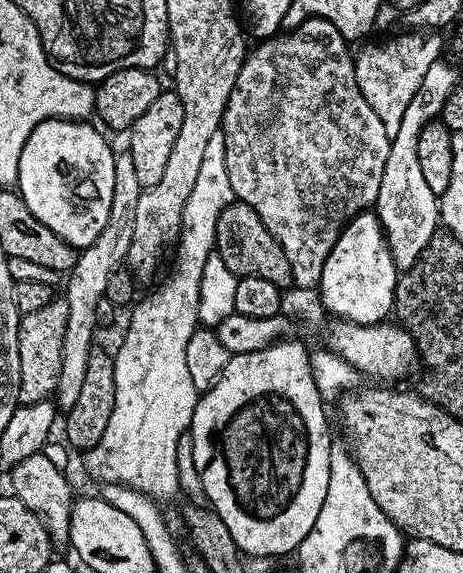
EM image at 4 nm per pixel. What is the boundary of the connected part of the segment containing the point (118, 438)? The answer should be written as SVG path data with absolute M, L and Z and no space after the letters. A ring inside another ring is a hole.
M222 133L215 134L209 139L209 144L205 147L205 158L201 160L201 168L197 171L197 181L193 184L193 192L189 192L189 200L185 200L185 208L183 209L183 224L179 228L177 235L177 262L171 275L160 286L157 294L151 294L144 302L136 301L131 314L131 323L127 326L127 335L123 338L123 343L119 346L119 351L114 351L115 359L115 403L113 404L113 416L109 416L109 425L105 427L105 436L101 436L101 440L97 440L94 448L86 451L87 470L95 478L100 478L100 483L114 484L117 486L129 486L132 490L139 490L143 494L156 500L164 500L163 498L171 498L174 494L180 493L177 466L177 442L183 433L190 431L191 421L193 420L193 412L195 405L198 404L201 395L193 388L193 379L189 377L189 367L185 364L185 348L189 344L189 336L193 336L193 332L200 325L198 316L198 301L201 299L201 278L205 271L205 262L209 260L211 254L216 253L215 233L217 232L217 216L221 216L221 212L233 201L231 193L231 185L229 184L229 172L225 168L225 140Z

